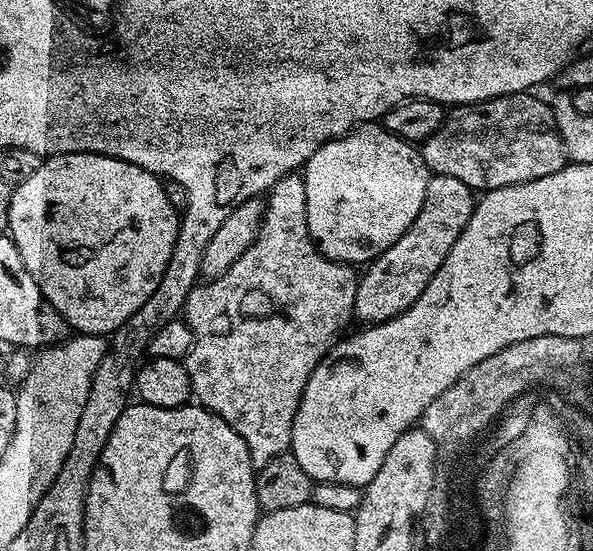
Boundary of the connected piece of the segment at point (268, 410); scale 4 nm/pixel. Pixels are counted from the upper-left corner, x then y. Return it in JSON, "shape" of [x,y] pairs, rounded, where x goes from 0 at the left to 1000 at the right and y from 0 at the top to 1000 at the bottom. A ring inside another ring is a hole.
{"shape":[[[494,312],[482,314],[449,352],[444,408],[437,414],[433,434],[423,443],[420,456],[413,456],[413,463],[406,463],[406,470],[400,470],[400,477],[393,477],[393,485],[386,485],[386,492],[379,492],[371,503],[351,508],[347,514],[331,515],[329,523],[319,528],[315,548],[309,552],[307,574],[312,577],[315,592],[325,601],[325,630],[315,639],[312,650],[315,679],[322,690],[322,711],[327,726],[341,740],[347,742],[351,750],[361,750],[381,771],[388,764],[423,768],[423,802],[417,808],[427,808],[425,846],[432,840],[454,840],[460,833],[467,833],[467,819],[481,822],[489,817],[494,768],[501,753],[501,739],[511,722],[514,695],[521,688],[521,681],[528,681],[535,659],[541,659],[541,652],[550,641],[562,628],[572,624],[575,613],[587,603],[585,588],[599,575],[599,544],[602,543],[607,497],[597,495],[592,488],[597,486],[590,479],[577,474],[556,474],[531,446],[530,434],[521,426],[521,405],[514,383],[514,332],[503,312]]]}

